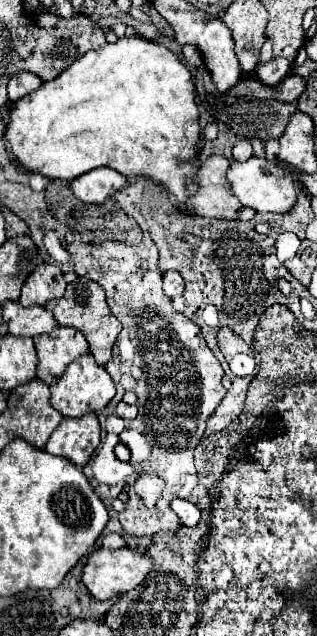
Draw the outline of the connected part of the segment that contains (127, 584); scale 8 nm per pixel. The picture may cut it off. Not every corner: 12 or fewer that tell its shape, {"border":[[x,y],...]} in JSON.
{"border":[[98,548],[82,582],[96,600],[134,590],[152,558]]}

